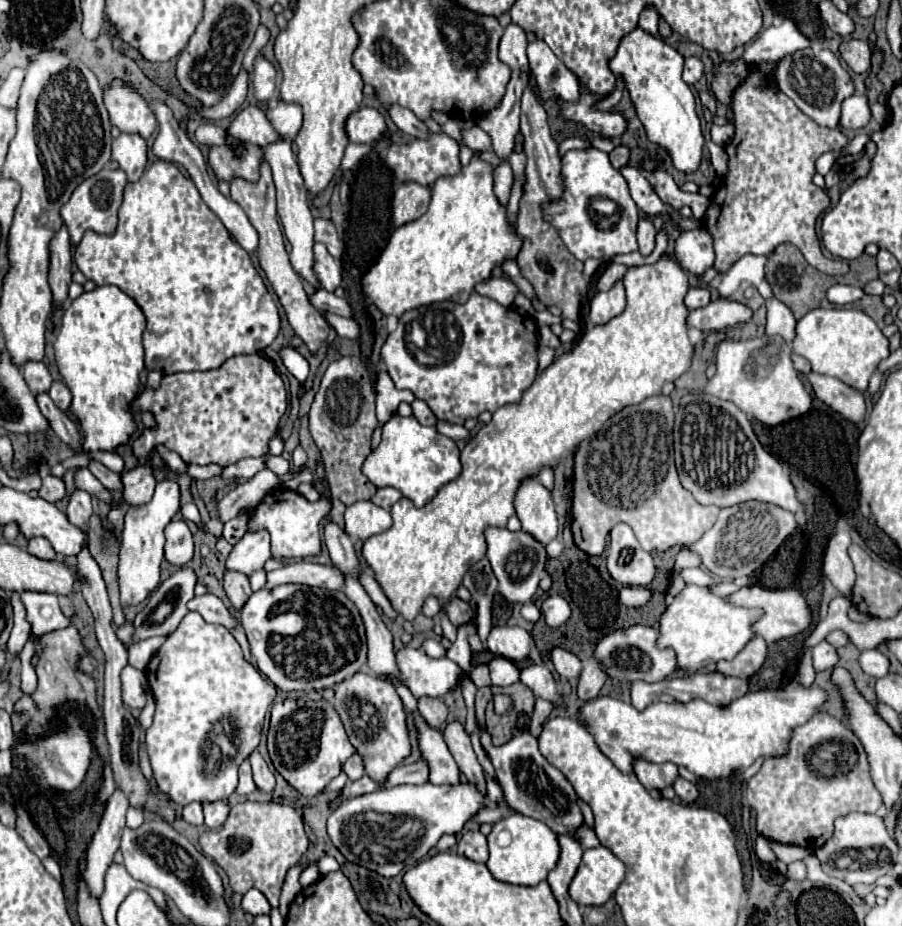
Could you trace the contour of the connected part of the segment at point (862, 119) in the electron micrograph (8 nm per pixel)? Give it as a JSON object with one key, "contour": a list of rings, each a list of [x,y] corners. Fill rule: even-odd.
{"contour":[[[851,95],[843,101],[843,111],[841,111],[841,119],[839,125],[843,129],[863,129],[871,119],[871,111],[869,111],[869,103],[865,95]]]}

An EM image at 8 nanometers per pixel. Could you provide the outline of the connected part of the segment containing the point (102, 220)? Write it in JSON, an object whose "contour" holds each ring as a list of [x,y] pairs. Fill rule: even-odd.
{"contour":[[[103,169],[97,175],[85,179],[71,195],[71,199],[61,207],[61,219],[69,229],[71,235],[71,243],[79,243],[83,233],[87,229],[103,233],[103,235],[111,235],[117,227],[117,211],[121,207],[123,201],[123,187],[127,185],[127,175],[123,175],[123,171],[111,171],[111,169]]]}

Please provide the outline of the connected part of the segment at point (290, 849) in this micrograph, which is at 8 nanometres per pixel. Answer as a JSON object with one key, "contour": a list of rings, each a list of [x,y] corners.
{"contour":[[[245,801],[231,807],[229,817],[219,831],[205,831],[199,837],[199,845],[203,855],[211,857],[227,873],[235,893],[243,895],[247,889],[257,887],[271,907],[277,907],[285,873],[291,865],[299,863],[309,847],[309,839],[303,829],[303,817],[295,809],[287,805]]]}

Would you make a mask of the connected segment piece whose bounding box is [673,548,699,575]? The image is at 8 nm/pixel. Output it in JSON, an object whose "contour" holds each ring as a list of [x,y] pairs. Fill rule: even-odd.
{"contour":[[[687,548],[685,551],[681,551],[679,555],[677,555],[677,559],[675,559],[675,567],[673,567],[673,575],[677,575],[677,573],[681,573],[683,569],[689,569],[689,567],[697,567],[699,565],[699,559],[695,557],[695,555],[691,555]]]}

